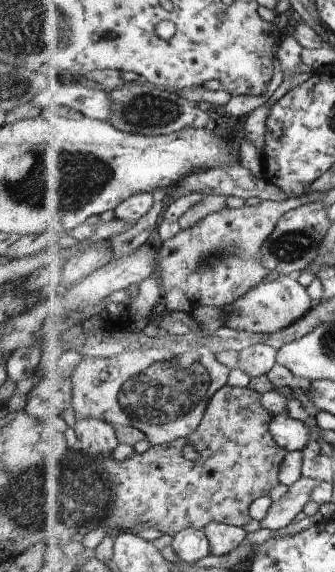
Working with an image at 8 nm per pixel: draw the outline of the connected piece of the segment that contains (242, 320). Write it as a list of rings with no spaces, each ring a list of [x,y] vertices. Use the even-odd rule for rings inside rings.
[[[277,275],[273,281],[262,282],[250,289],[233,305],[221,309],[225,309],[229,313],[226,325],[234,330],[255,332],[256,334],[274,334],[292,326],[297,320],[301,320],[314,305],[308,288],[303,287],[296,280],[295,275]]]

